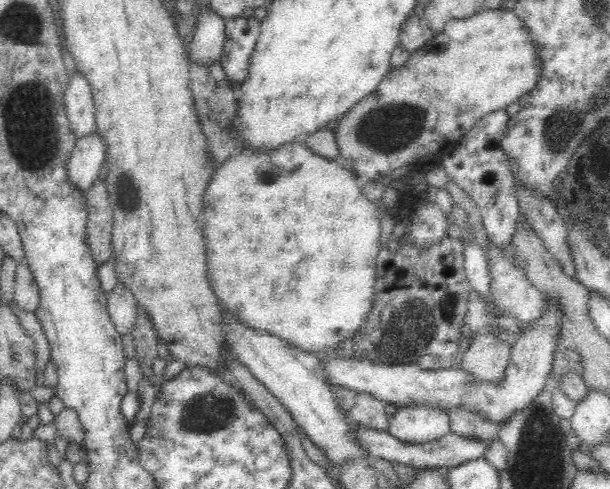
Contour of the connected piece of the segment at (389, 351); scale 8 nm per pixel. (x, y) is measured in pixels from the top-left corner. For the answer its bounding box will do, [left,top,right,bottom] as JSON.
[339,237,479,367]

